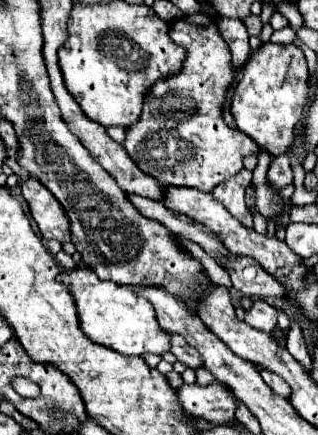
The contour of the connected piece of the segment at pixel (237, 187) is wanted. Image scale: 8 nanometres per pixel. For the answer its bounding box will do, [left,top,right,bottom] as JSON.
[211,170,253,226]

